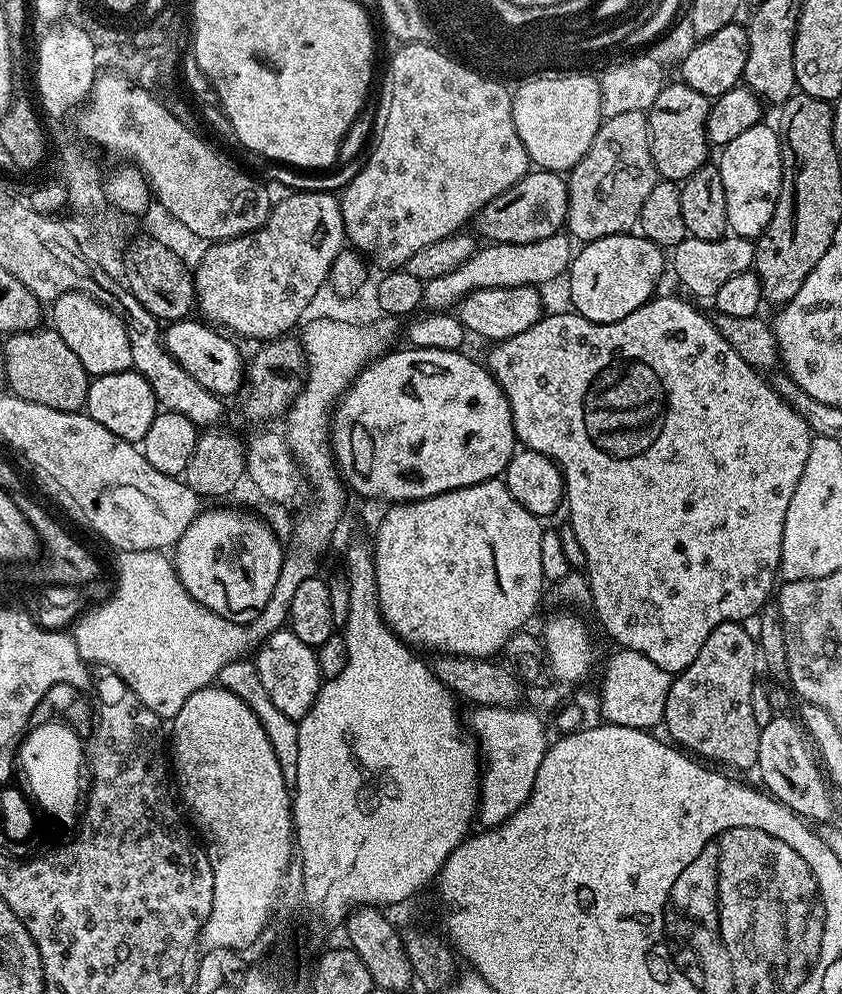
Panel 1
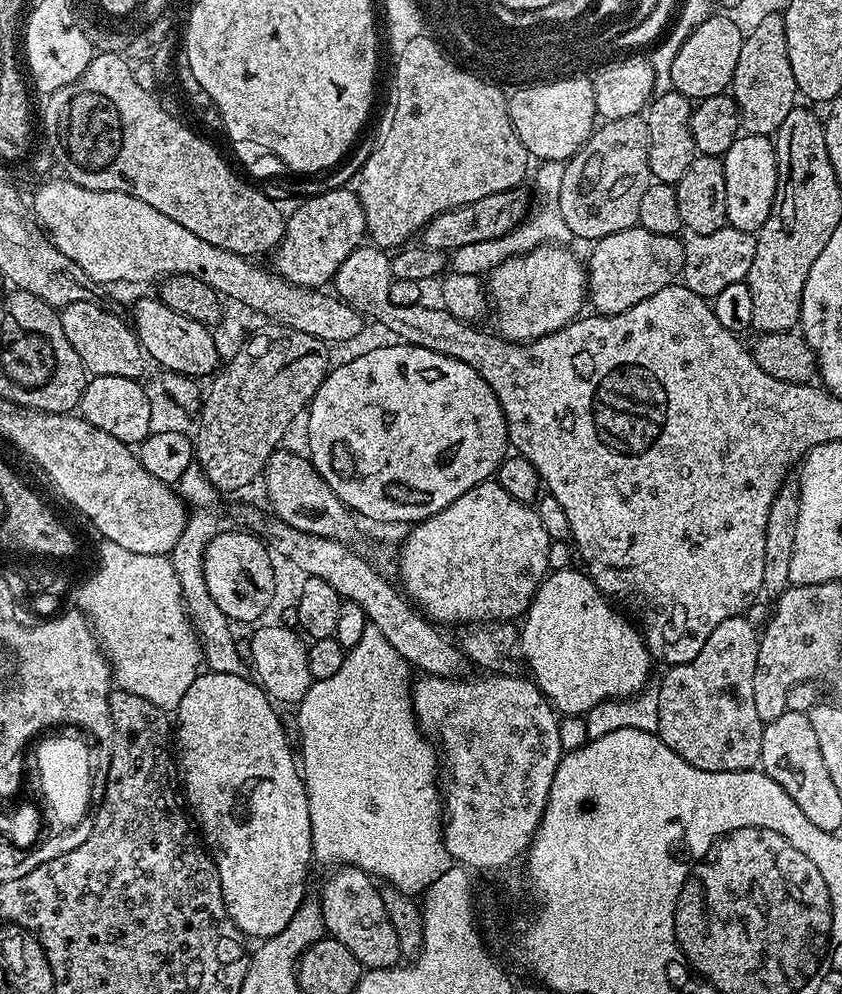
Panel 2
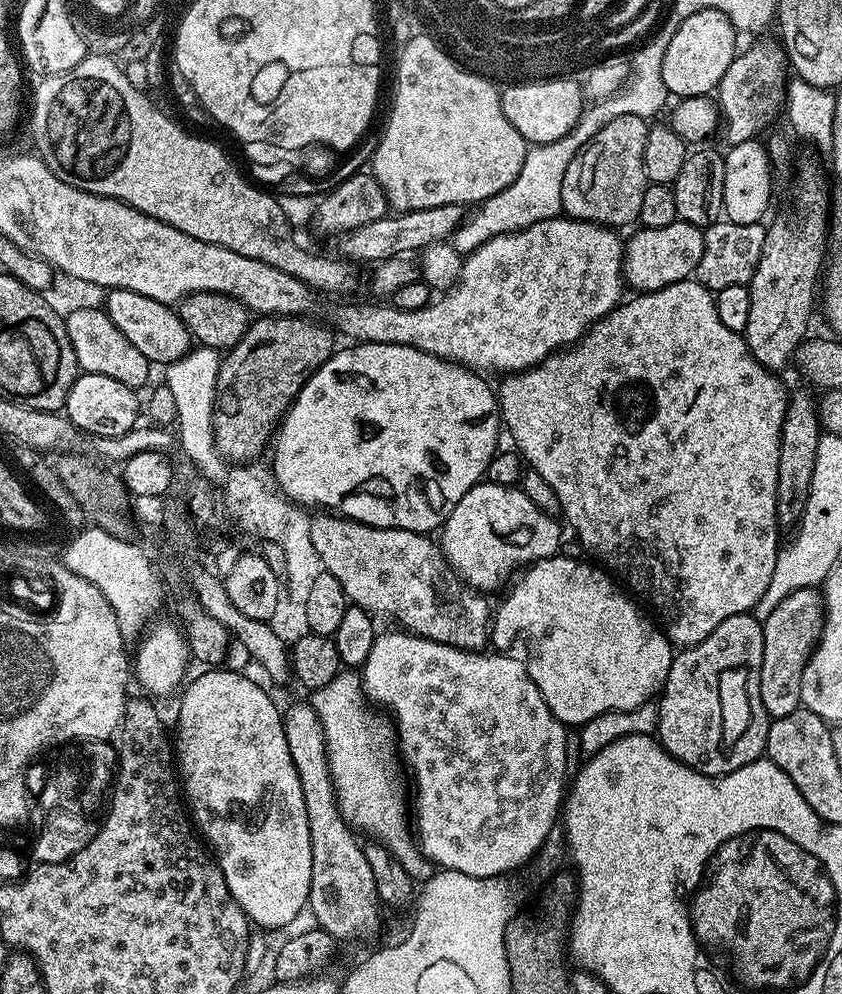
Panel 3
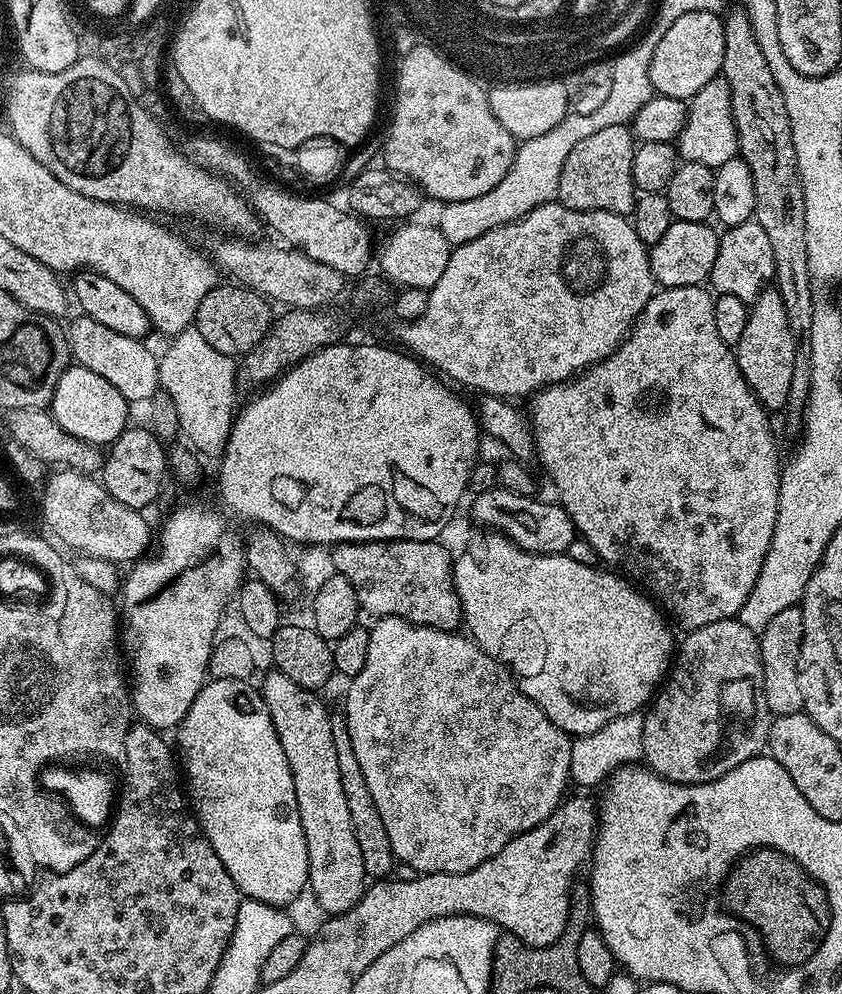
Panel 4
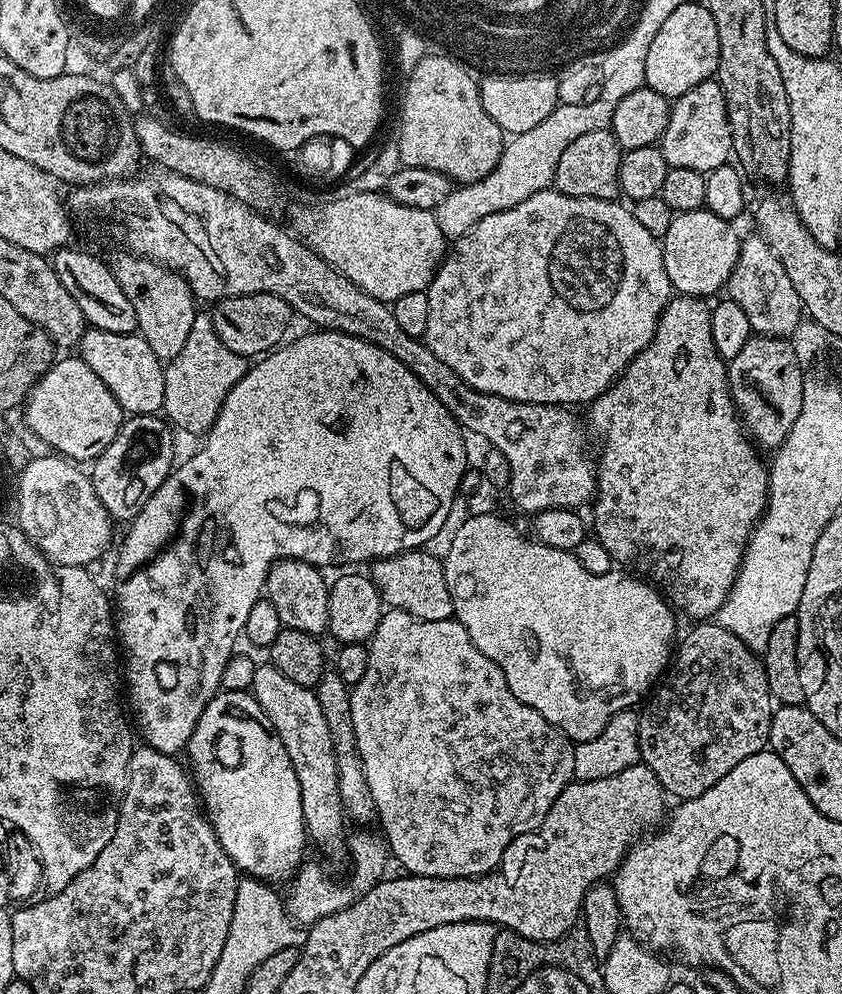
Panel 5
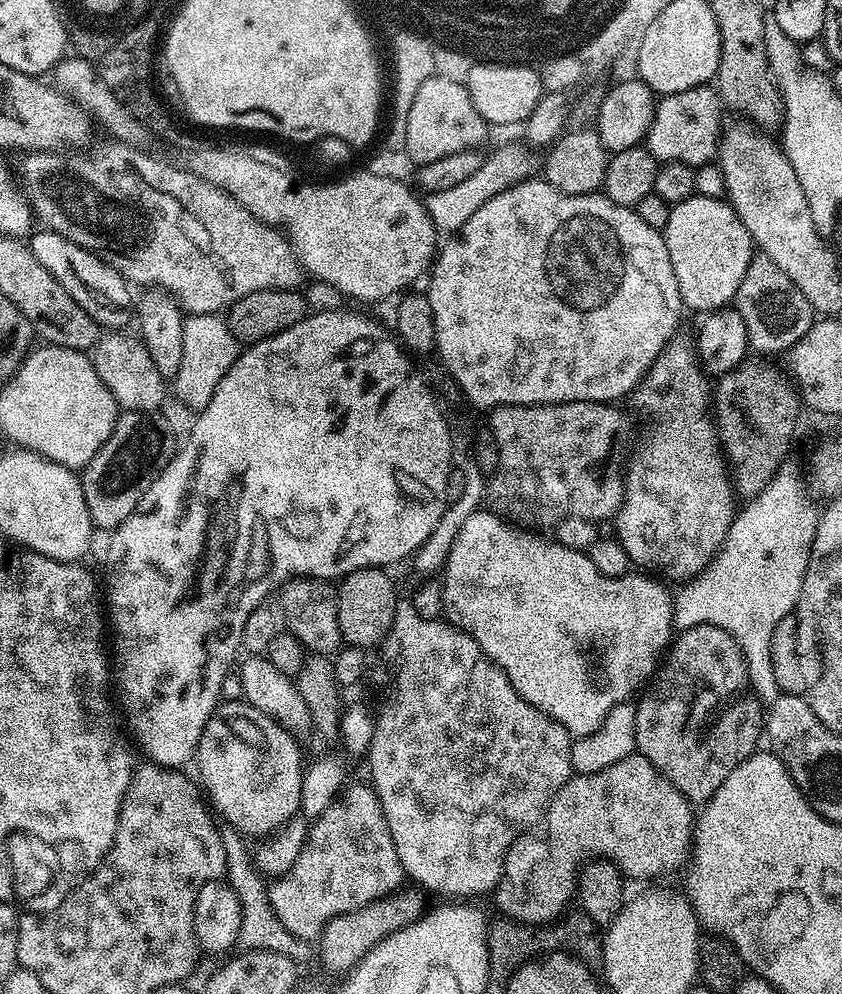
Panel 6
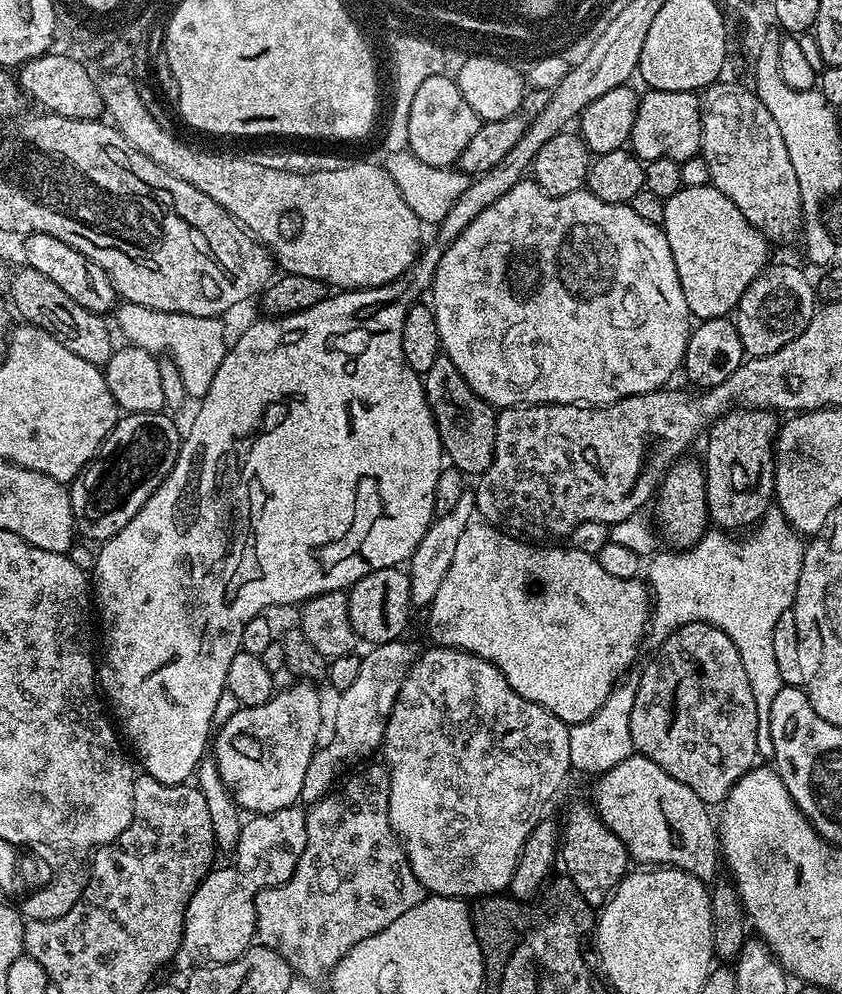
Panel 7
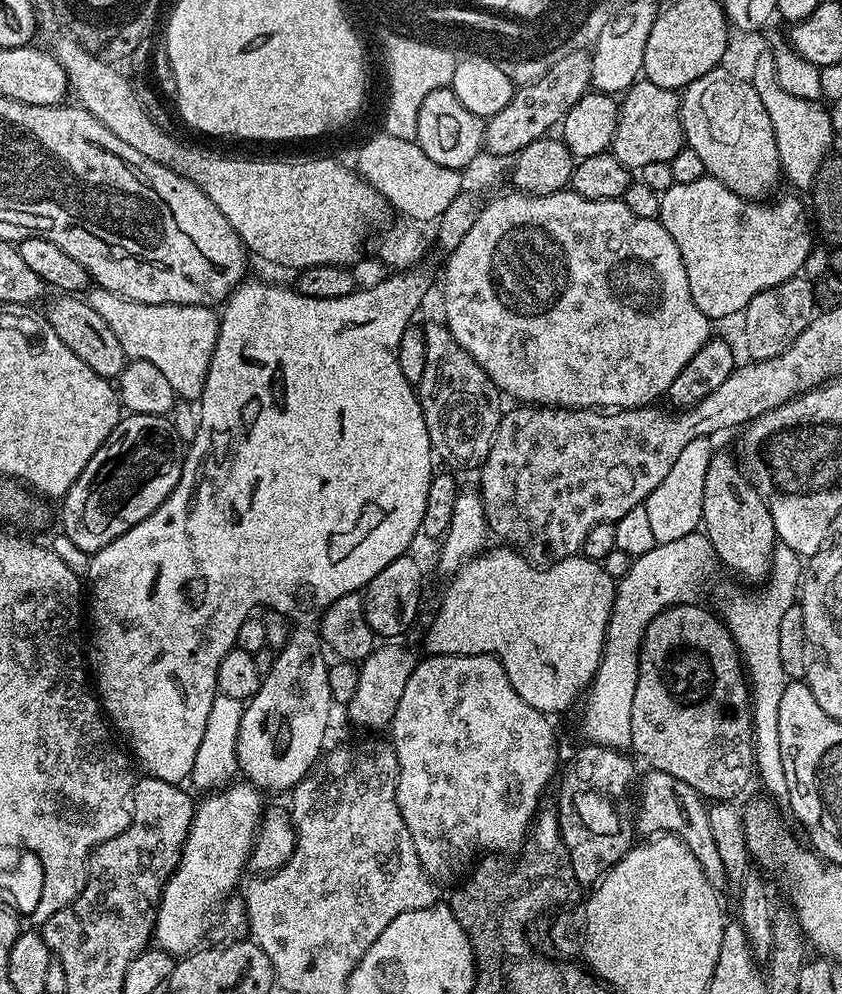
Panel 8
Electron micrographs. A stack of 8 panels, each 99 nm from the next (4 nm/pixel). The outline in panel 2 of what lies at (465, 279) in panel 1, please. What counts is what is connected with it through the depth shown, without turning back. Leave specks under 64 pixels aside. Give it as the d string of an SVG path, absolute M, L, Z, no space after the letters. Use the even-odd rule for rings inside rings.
M546 160L539 165L536 172L536 192L544 199L544 205L524 217L515 228L498 238L486 238L484 242L473 242L470 246L457 248L450 256L451 271L458 274L474 274L483 277L491 273L504 260L512 256L520 256L524 252L532 252L543 244L559 244L568 246L573 243L574 237L570 226L566 226L566 218L560 213L560 191L562 190L562 174L564 164L558 160Z

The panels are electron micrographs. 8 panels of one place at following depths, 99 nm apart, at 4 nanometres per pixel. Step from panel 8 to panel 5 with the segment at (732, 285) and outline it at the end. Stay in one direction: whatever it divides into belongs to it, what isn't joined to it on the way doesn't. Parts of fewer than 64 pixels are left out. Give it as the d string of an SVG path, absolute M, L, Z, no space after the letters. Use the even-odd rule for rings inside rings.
M705 207L690 210L689 212L678 212L673 215L670 230L666 230L666 234L662 238L662 247L666 274L670 278L673 289L679 295L712 298L717 295L715 292L719 288L721 291L727 285L730 274L738 260L742 239L741 233L736 233L732 227L733 225L729 221L718 218L718 214L708 211Z

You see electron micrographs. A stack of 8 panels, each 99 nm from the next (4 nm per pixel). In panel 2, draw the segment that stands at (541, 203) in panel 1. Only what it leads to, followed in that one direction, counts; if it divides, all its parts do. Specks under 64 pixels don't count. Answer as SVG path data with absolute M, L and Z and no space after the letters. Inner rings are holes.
M527 187L511 188L498 194L486 194L478 202L470 202L461 208L451 208L440 212L418 234L421 245L451 254L457 248L470 246L473 242L484 242L486 238L498 238L515 228L529 215Z

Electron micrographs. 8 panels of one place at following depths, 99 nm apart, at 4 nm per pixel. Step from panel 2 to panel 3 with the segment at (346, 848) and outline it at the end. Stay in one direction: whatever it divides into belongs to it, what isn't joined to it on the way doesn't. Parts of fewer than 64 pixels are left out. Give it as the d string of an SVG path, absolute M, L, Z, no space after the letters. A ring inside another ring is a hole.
M341 670L326 686L311 693L310 703L322 722L328 769L336 791L336 805L344 821L357 833L365 832L375 843L383 844L409 876L431 876L433 865L424 859L410 829L409 813L408 816L404 813L404 790L400 786L402 764L394 743L393 725L371 712L361 677L355 671Z

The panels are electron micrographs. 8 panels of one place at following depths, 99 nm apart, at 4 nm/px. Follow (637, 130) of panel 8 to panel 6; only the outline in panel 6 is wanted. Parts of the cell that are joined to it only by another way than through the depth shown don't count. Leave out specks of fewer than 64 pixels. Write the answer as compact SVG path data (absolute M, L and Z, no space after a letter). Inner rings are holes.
M708 84L661 95L656 102L654 122L650 122L647 150L657 162L666 164L682 162L698 169L704 164L713 163L717 159L722 129L726 124L724 114L720 93Z

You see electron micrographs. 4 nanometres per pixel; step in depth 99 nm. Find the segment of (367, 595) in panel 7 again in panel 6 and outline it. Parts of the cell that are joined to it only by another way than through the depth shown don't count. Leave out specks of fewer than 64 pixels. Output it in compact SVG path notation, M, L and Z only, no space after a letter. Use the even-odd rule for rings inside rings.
M383 567L359 568L343 577L336 588L340 639L345 645L365 650L375 649L387 636L394 622L398 593Z

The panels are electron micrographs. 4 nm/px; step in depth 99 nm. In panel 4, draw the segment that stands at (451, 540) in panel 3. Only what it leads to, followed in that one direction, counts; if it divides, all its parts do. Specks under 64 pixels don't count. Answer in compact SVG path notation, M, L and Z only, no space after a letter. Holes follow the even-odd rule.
M502 487L481 492L472 500L471 519L485 529L506 534L509 540L527 552L540 552L544 556L567 553L570 542L578 539L578 533L570 514L559 503L543 504L540 498L519 496Z

